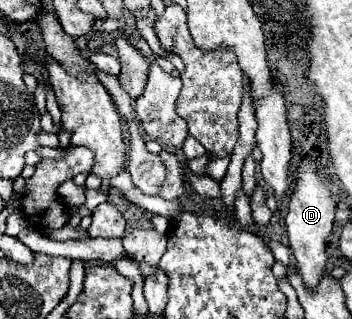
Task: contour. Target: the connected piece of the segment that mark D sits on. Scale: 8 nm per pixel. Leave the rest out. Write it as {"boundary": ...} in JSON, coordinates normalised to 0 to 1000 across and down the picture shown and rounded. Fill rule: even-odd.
{"boundary":[[[866,495],[861,514],[849,520],[844,583],[821,627],[821,665],[810,702],[815,702],[821,777],[844,821],[844,853],[878,909],[901,903],[912,865],[929,853],[929,746],[946,715],[946,683],[952,683],[952,627],[929,596],[929,583],[912,571],[889,508]]]}

